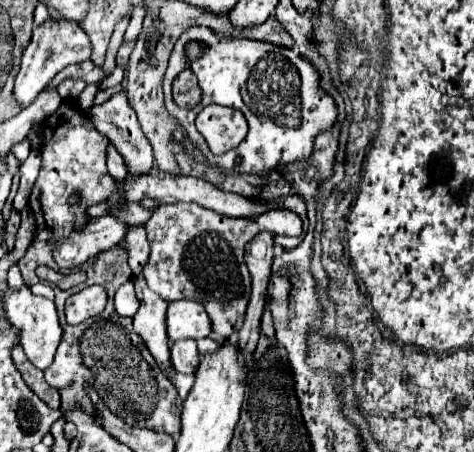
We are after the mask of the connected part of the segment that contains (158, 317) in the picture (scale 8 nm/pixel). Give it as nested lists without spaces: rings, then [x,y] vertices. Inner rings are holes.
[[[136,276],[136,294],[140,296],[142,304],[140,310],[134,314],[134,330],[142,336],[144,344],[148,346],[150,354],[162,368],[172,368],[170,364],[170,344],[166,332],[166,310],[168,302],[156,296],[156,292],[148,290],[144,276]]]

